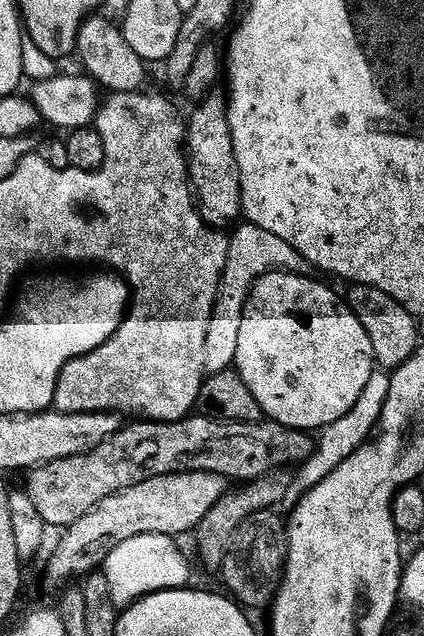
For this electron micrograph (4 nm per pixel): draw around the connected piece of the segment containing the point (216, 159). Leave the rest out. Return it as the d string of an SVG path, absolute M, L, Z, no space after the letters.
M211 93L197 104L198 107L191 115L188 115L186 123L186 165L190 172L190 185L196 200L198 214L207 227L226 229L226 226L242 215L242 182L238 172L238 162L234 152L232 141L232 129L230 128L230 109L225 94Z

